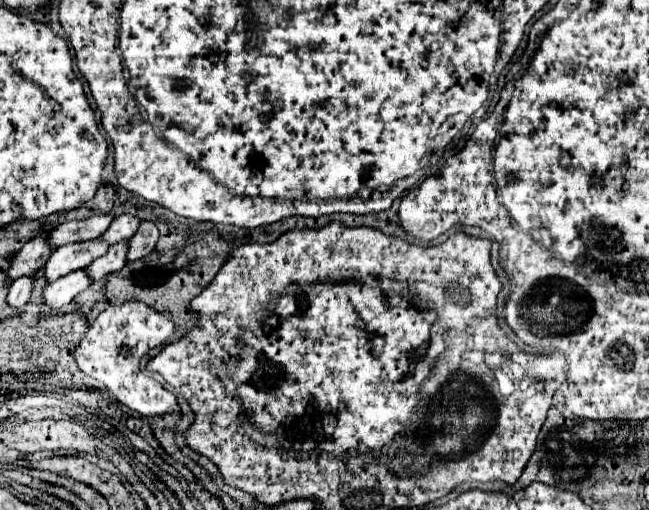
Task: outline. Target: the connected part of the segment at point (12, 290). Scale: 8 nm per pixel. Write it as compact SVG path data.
M17 278L11 286L9 286L9 294L7 294L7 302L13 308L21 308L29 302L31 296L31 288L33 288L35 278Z

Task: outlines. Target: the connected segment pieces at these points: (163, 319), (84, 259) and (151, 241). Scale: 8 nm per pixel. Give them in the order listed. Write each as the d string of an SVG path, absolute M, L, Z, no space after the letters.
M137 300L111 304L97 316L97 320L89 326L85 338L77 344L75 360L87 376L101 382L101 387L98 388L105 388L113 398L117 398L133 412L139 412L143 416L163 416L177 410L177 398L167 392L159 382L147 378L141 372L139 358L151 352L155 342L169 340L175 330L177 328L173 322L173 314L167 310L159 312Z
M95 238L93 242L77 242L73 246L57 248L45 264L47 282L53 282L59 276L65 276L73 270L81 270L81 268L89 266L95 258L103 256L107 250L109 250L109 242L105 242L103 238Z
M141 222L139 230L135 232L135 236L129 240L129 260L139 260L145 258L149 252L153 252L155 244L159 240L159 230L155 222Z

